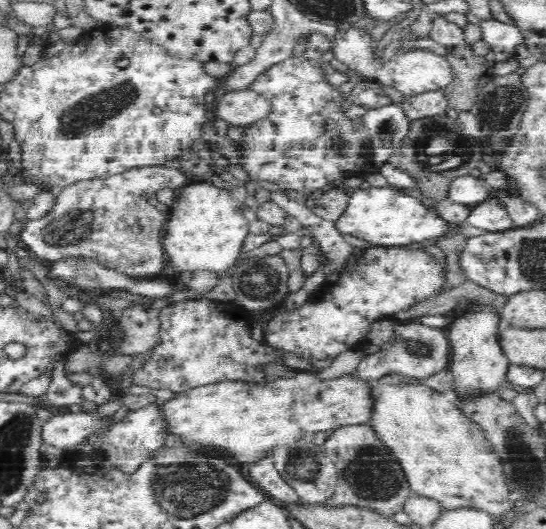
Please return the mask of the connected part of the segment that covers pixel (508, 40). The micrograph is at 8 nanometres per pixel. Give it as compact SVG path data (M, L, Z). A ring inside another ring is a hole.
M493 17L481 18L478 25L481 27L483 41L491 48L515 51L522 43L522 31L517 25L509 25Z

